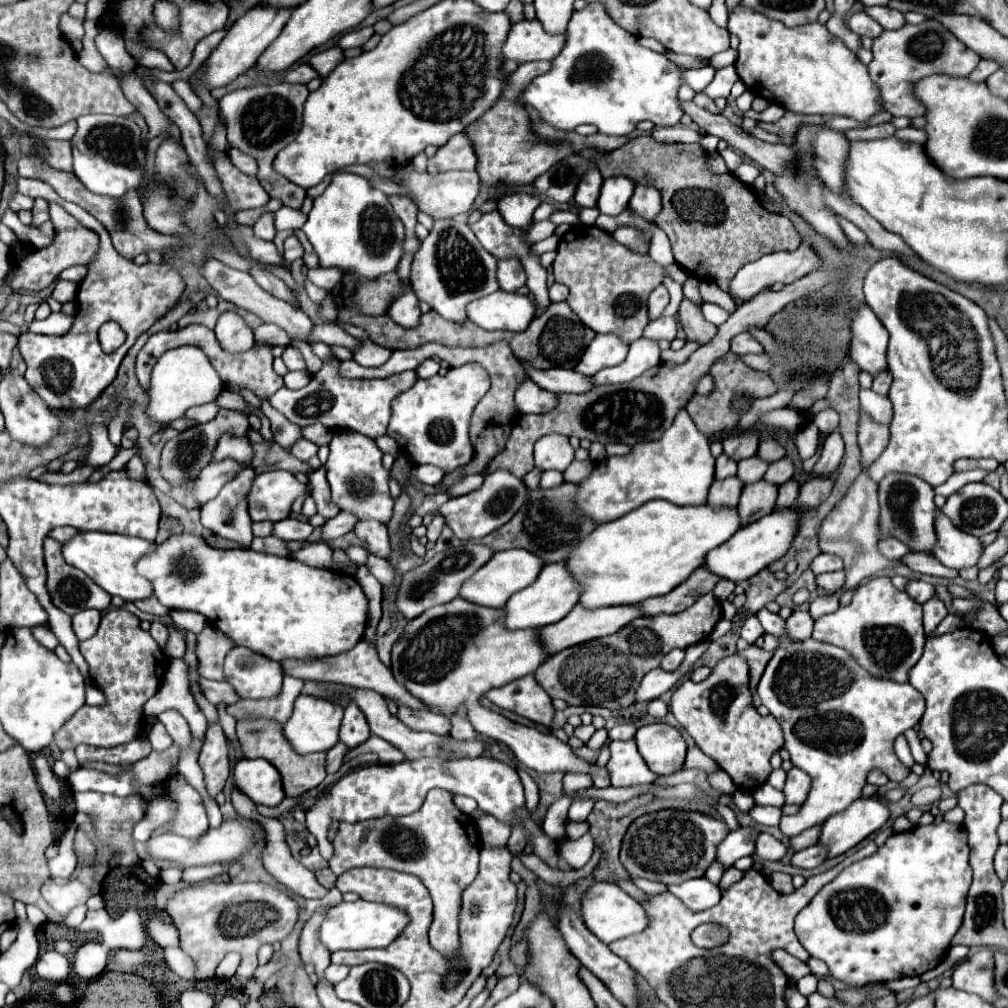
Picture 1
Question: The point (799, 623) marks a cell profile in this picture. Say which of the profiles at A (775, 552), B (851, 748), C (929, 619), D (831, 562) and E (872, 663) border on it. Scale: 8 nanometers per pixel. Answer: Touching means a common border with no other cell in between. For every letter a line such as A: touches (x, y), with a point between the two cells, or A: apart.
A: apart
B: touches (798, 640)
C: apart
D: apart
E: touches (812, 628)

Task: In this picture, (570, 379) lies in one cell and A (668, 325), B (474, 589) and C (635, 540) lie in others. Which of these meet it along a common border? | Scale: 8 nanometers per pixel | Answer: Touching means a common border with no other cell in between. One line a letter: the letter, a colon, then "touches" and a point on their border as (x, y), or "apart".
A: apart
B: apart
C: apart

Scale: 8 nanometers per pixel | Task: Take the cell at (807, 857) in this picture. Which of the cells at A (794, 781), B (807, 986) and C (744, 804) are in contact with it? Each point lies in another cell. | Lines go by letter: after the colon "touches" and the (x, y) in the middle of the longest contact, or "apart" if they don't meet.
A: apart
B: apart
C: apart

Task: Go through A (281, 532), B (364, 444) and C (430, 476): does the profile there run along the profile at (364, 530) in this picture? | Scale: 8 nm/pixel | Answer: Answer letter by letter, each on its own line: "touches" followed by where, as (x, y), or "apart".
A: apart
B: touches (374, 519)
C: apart

